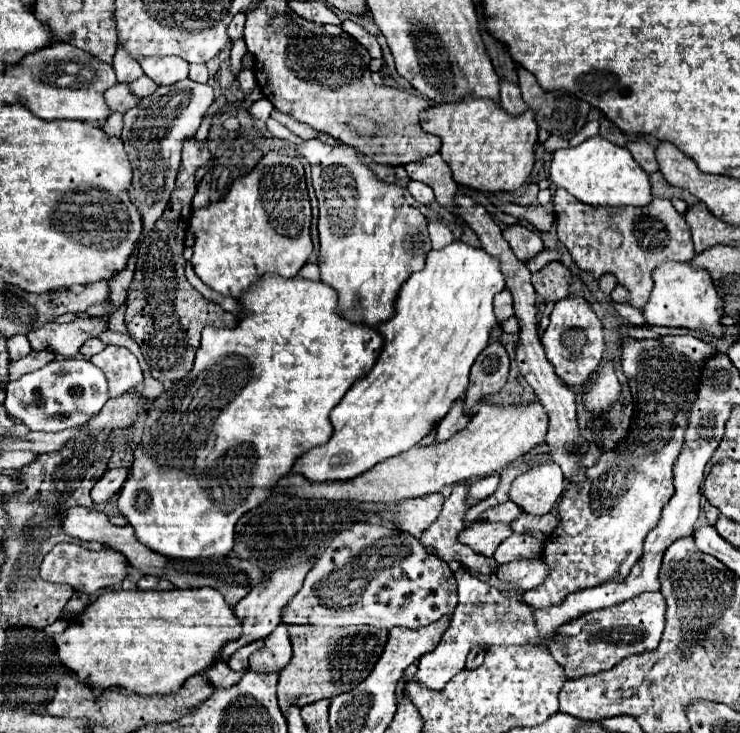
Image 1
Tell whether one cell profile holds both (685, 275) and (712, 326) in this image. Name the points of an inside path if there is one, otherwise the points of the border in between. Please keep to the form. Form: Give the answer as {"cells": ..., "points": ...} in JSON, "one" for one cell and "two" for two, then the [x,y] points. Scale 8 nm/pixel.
{"cells":"one","points":[[697,308]]}

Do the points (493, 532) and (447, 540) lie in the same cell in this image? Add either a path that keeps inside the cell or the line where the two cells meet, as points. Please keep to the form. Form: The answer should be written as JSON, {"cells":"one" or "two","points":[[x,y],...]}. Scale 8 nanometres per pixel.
{"cells":"two","points":[[469,524],[462,533],[458,534],[457,541],[470,547],[475,553],[483,557],[494,558]]}

